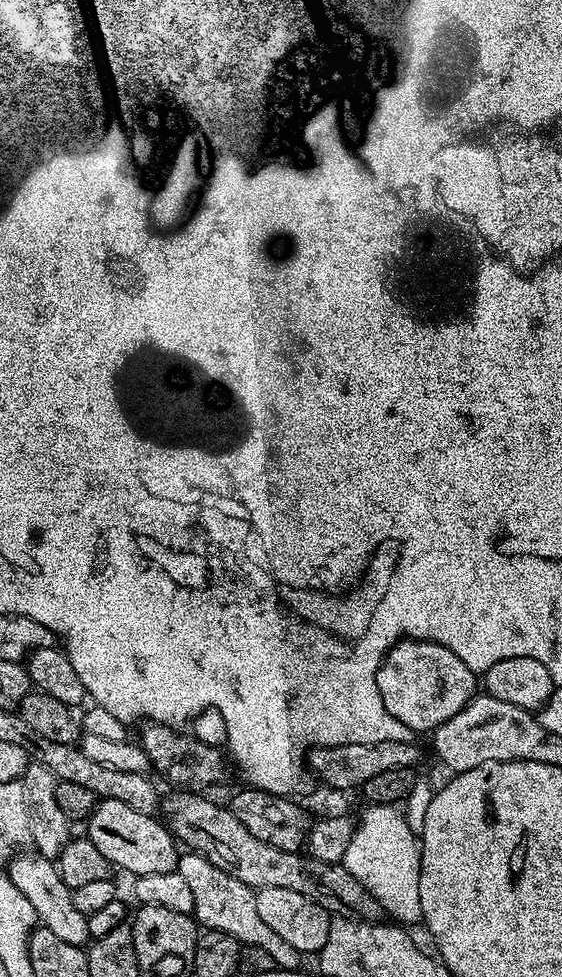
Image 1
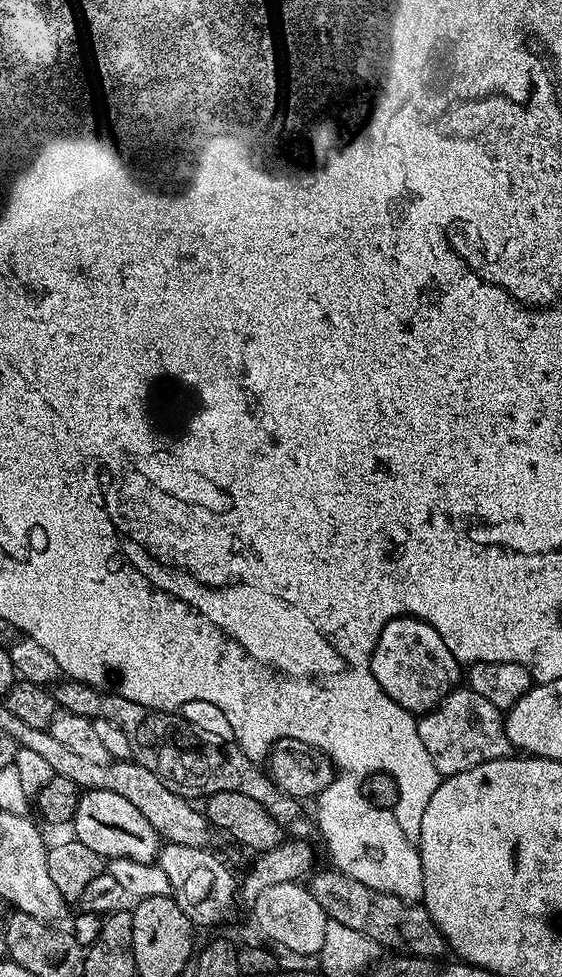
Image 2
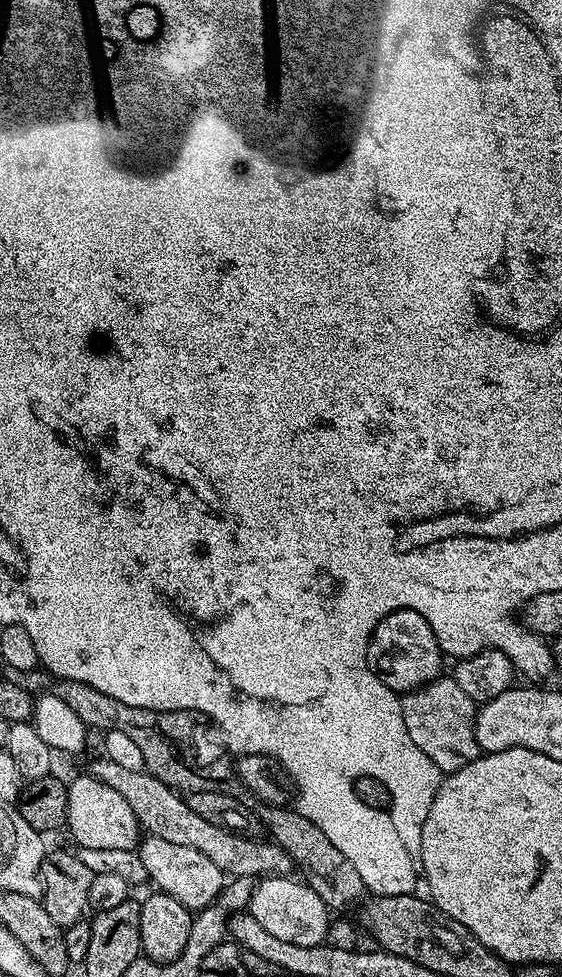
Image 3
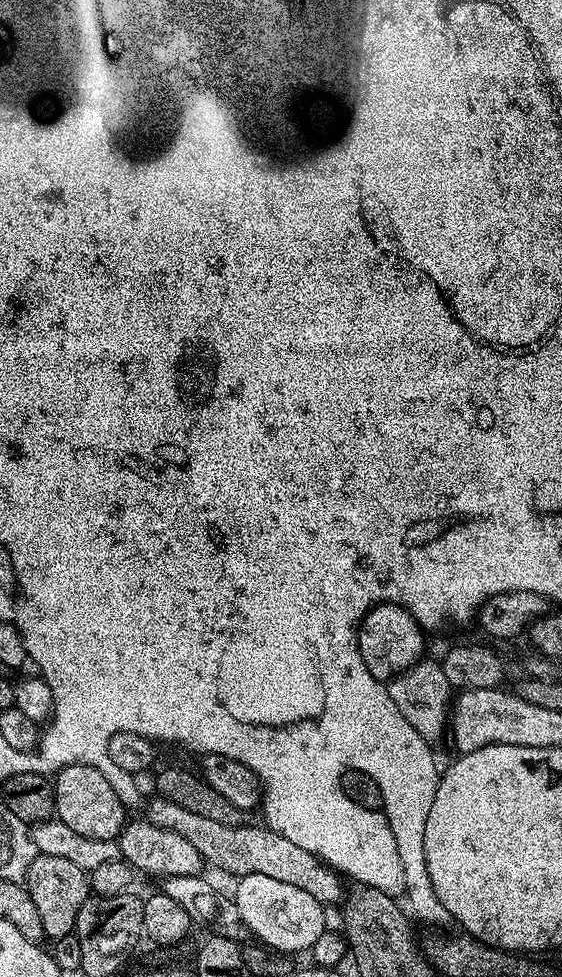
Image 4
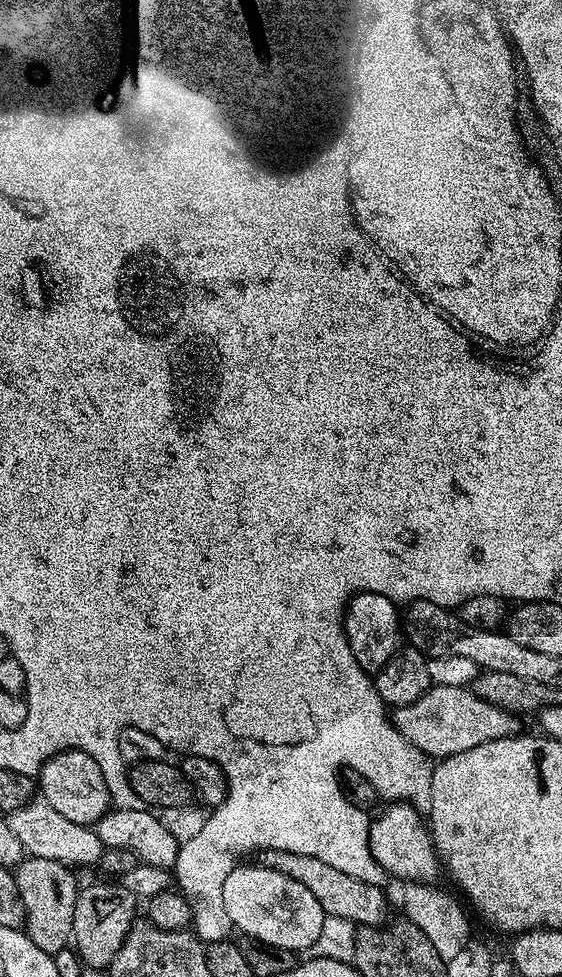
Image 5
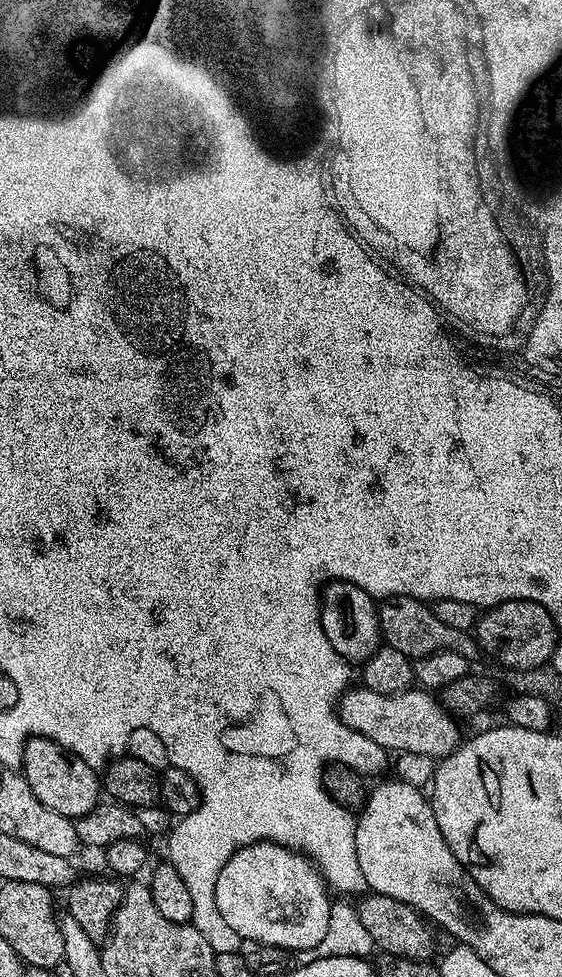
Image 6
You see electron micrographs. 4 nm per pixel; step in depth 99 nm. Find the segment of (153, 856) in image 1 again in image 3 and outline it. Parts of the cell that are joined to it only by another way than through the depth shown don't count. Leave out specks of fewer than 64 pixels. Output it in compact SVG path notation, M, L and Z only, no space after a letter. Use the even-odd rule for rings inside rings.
M81 774L77 780L67 781L68 789L68 818L67 830L72 831L72 836L77 840L80 848L90 850L133 850L139 845L142 839L142 829L138 818L134 818L134 810L130 810L130 805L118 790L110 790L102 782L98 782L92 776Z

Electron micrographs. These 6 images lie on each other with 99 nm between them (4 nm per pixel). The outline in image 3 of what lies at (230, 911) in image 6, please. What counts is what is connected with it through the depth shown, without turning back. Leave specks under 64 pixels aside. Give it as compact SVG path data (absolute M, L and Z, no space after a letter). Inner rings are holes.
M274 875L261 879L253 887L252 901L248 904L247 911L252 912L254 918L258 918L258 923L265 930L270 930L270 934L274 934L274 938L282 938L282 942L294 942L294 946L323 944L328 934L330 909L307 884L292 879Z

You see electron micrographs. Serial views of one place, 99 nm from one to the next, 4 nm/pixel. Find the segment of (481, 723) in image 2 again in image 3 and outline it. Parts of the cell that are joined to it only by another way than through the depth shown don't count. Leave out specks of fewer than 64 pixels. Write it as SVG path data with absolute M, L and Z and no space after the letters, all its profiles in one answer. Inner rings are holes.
M441 674L435 680L400 696L403 721L410 739L434 762L440 773L462 770L482 754L476 741L478 705L458 687L451 675Z

